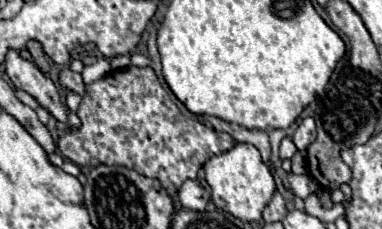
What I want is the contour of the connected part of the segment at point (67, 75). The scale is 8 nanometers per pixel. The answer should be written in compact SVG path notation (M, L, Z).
M64 68L60 72L60 86L64 90L70 90L70 92L76 92L80 96L84 96L84 82L82 82L82 76L70 68Z

